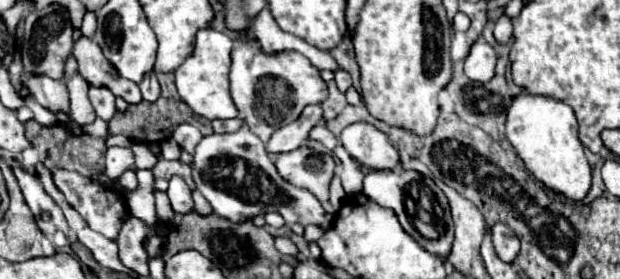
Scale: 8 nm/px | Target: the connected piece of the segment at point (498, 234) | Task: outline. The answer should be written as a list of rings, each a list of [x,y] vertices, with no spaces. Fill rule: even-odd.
[[[495,223],[491,229],[491,237],[499,259],[505,263],[513,263],[513,259],[519,255],[519,239],[515,231],[505,223]]]

